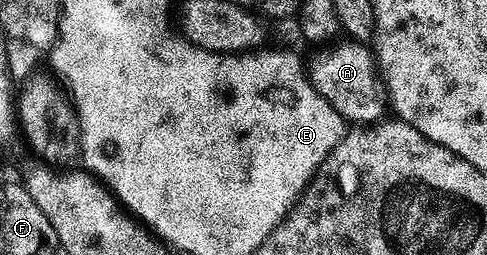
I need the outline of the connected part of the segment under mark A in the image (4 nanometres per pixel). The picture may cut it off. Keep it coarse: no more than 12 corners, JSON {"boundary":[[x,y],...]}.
{"boundary":[[336,44],[308,66],[309,82],[347,123],[387,113],[375,58]]}

